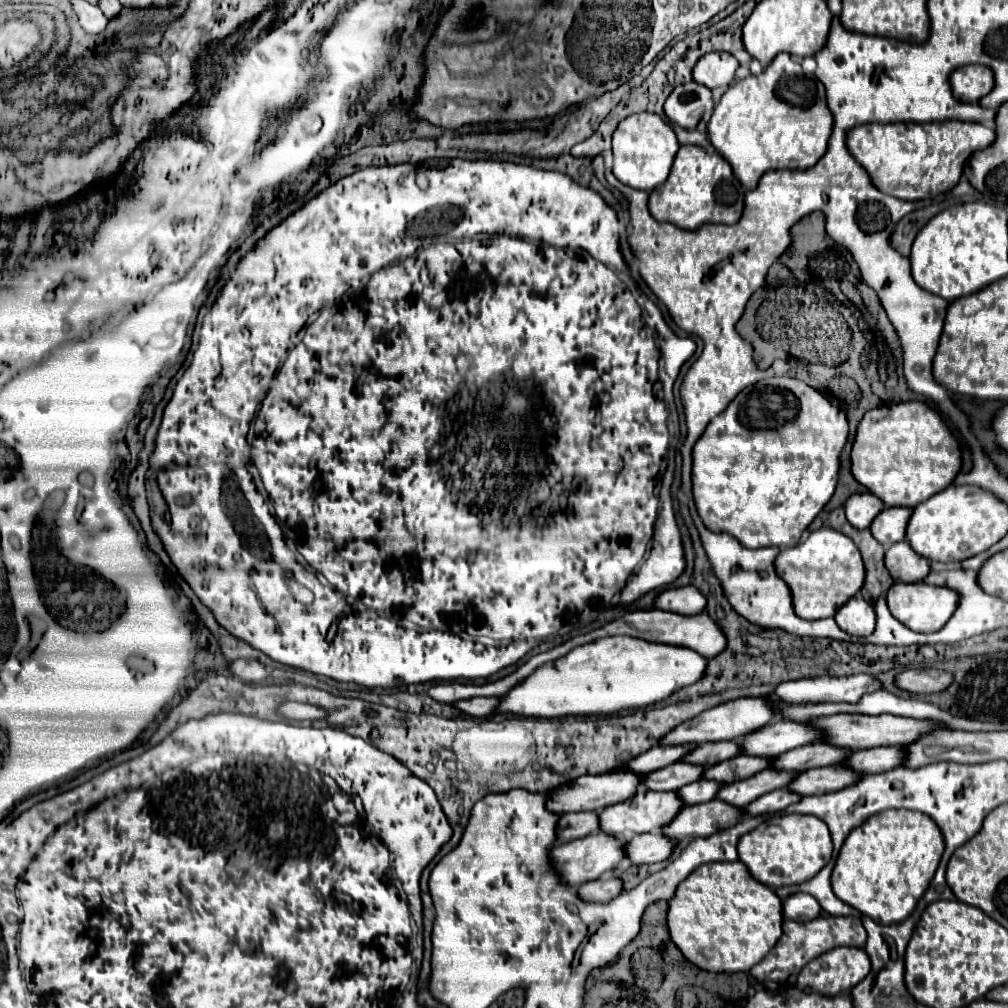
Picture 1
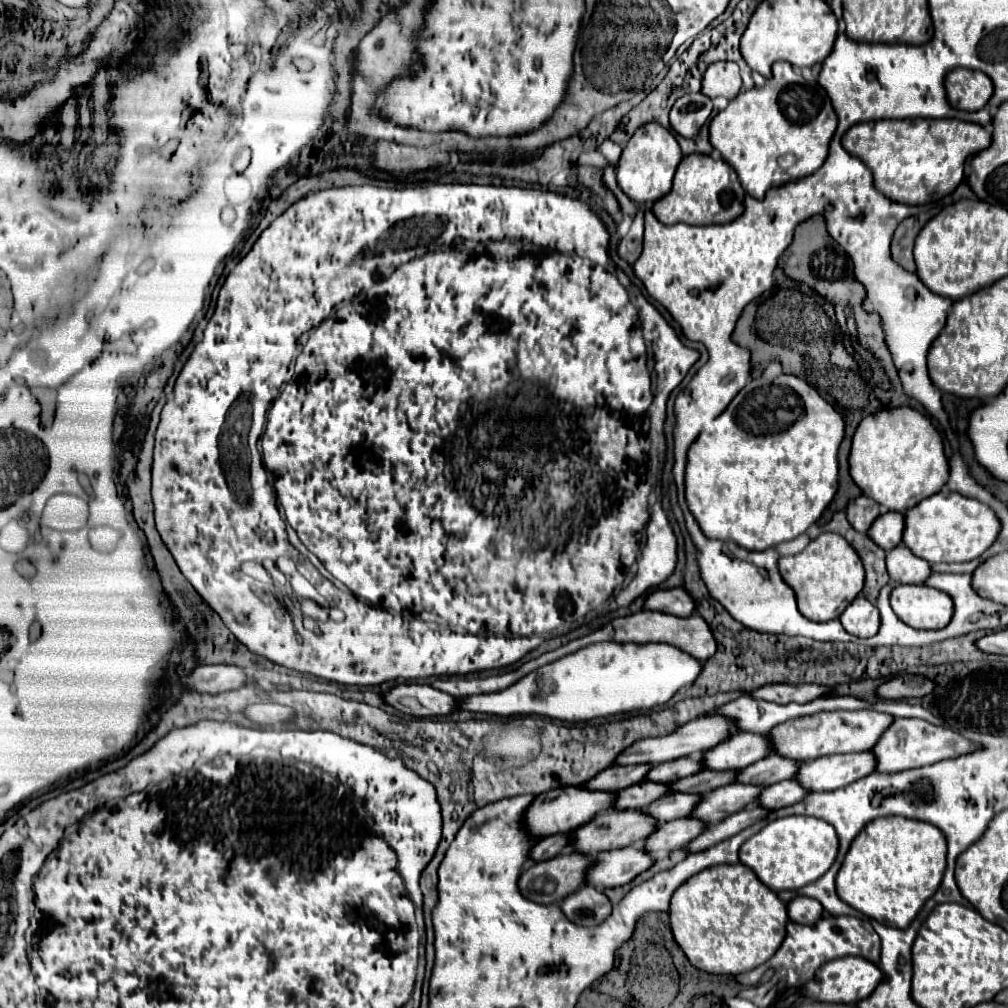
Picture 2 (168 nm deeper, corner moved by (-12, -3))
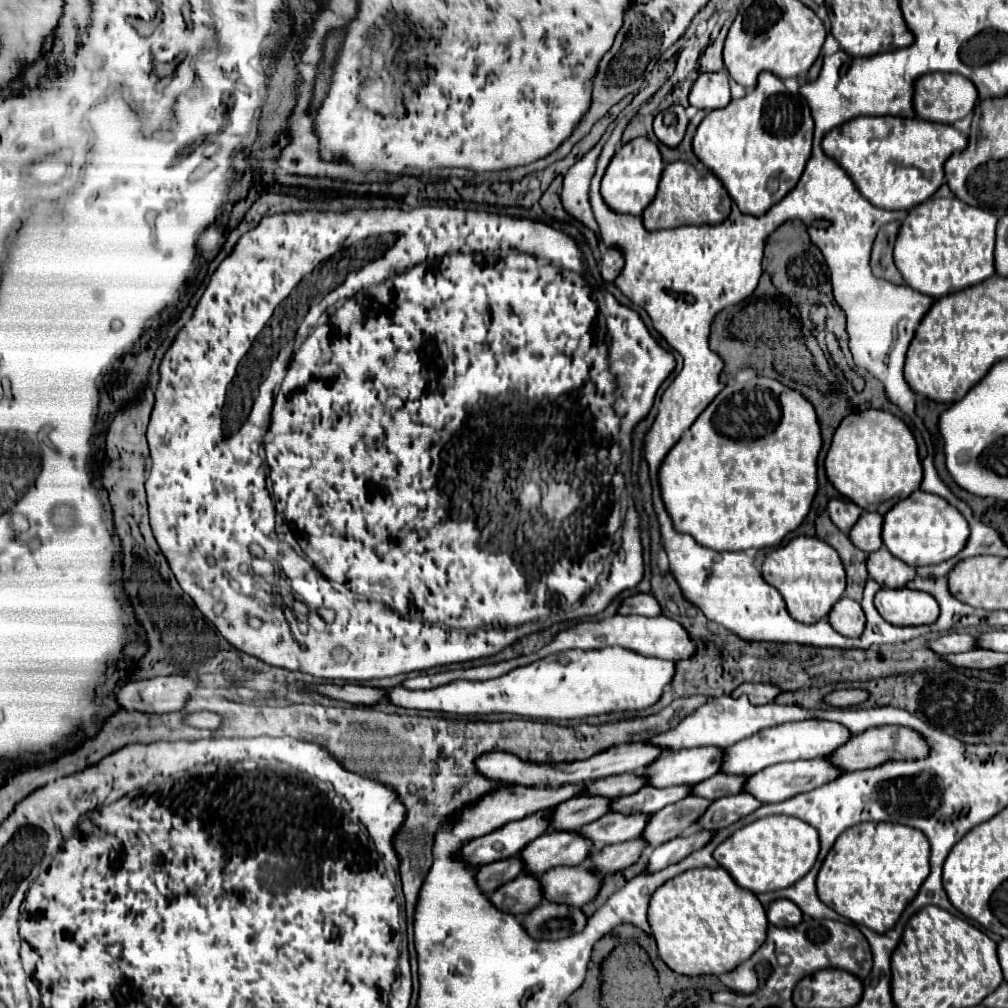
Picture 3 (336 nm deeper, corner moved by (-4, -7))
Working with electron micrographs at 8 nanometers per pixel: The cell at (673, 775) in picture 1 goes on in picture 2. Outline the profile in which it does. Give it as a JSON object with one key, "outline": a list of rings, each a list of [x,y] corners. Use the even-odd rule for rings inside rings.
{"outline":[[[636,783],[616,793],[614,809],[626,811],[626,809],[642,809],[648,807],[652,801],[664,797],[668,793],[668,787],[662,783]]]}

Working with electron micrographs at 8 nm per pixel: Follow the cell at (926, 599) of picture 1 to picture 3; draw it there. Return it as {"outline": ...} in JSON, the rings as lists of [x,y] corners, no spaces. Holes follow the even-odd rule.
{"outline":[[[880,589],[874,605],[878,613],[892,625],[918,627],[930,625],[938,619],[940,609],[930,593],[918,589]]]}

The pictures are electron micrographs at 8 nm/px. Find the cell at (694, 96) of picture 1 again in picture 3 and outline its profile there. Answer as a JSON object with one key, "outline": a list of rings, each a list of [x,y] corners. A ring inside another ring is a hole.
{"outline":[[[672,105],[666,111],[660,111],[660,115],[656,115],[654,133],[664,145],[676,147],[684,139],[688,121],[690,119],[686,115],[686,109],[682,105]]]}

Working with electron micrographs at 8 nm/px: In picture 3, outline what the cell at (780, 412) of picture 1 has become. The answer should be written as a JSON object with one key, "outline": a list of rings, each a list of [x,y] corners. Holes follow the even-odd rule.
{"outline":[[[754,377],[750,381],[742,383],[728,383],[724,391],[718,393],[718,397],[706,407],[706,411],[694,421],[694,425],[682,435],[680,443],[676,443],[670,449],[670,455],[666,457],[666,463],[660,467],[660,487],[662,487],[662,499],[664,505],[674,521],[674,527],[680,533],[692,535],[700,545],[716,549],[716,551],[748,551],[748,549],[766,549],[766,547],[778,547],[782,539],[802,525],[806,515],[810,513],[812,501],[816,497],[818,489],[818,477],[816,477],[816,461],[822,449],[822,435],[820,435],[820,423],[816,417],[816,411],[812,403],[796,389],[790,389],[782,385],[780,381],[774,381],[770,377]]]}

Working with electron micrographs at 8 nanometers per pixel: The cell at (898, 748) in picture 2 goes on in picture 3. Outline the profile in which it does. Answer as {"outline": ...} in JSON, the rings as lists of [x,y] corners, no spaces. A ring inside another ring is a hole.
{"outline":[[[884,725],[884,727],[872,727],[864,733],[852,735],[850,743],[842,747],[842,751],[836,751],[830,755],[830,761],[846,771],[862,771],[862,769],[874,769],[888,761],[914,761],[914,759],[926,759],[932,753],[930,741],[920,735],[918,731],[910,727],[900,725]]]}

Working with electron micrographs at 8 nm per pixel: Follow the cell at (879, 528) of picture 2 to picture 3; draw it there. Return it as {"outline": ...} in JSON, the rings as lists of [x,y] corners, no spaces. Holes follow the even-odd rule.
{"outline":[[[864,513],[850,531],[852,543],[866,553],[878,551],[884,545],[882,525],[884,525],[884,517],[880,513]]]}

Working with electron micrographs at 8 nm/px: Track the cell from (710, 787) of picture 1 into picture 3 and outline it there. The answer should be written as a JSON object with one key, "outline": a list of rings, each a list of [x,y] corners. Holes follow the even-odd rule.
{"outline":[[[606,813],[602,819],[586,825],[580,829],[582,835],[590,837],[596,845],[612,845],[612,843],[624,843],[630,839],[636,839],[642,835],[644,827],[648,825],[650,815],[622,815],[622,813]]]}

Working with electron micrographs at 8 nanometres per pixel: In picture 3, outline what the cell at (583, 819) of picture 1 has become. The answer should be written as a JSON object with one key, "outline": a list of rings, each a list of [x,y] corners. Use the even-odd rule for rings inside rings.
{"outline":[[[514,857],[500,863],[490,863],[486,867],[478,869],[478,883],[486,893],[496,891],[500,885],[514,879],[518,873],[522,873],[522,859]]]}

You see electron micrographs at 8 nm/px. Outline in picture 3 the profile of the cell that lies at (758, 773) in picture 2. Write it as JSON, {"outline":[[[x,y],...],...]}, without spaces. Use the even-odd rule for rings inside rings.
{"outline":[[[718,773],[712,775],[710,779],[698,783],[694,787],[694,793],[706,799],[720,799],[720,797],[728,797],[728,795],[736,795],[744,789],[748,781],[748,775],[730,775],[730,773]]]}

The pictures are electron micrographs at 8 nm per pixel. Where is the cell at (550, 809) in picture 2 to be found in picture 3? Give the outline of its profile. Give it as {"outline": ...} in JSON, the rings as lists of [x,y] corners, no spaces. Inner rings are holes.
{"outline":[[[542,809],[524,819],[510,821],[504,827],[494,829],[490,835],[482,835],[478,839],[468,841],[462,847],[460,857],[470,865],[486,865],[500,859],[516,857],[528,843],[532,843],[538,835],[544,835],[550,829],[552,809]]]}

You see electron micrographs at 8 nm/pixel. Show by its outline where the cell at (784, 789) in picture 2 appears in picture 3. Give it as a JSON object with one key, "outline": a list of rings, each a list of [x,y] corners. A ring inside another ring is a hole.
{"outline":[[[750,793],[722,797],[710,805],[706,815],[698,823],[704,829],[722,829],[722,827],[728,827],[728,825],[736,823],[738,819],[754,813],[760,807],[762,807],[762,803],[758,803],[758,799]]]}

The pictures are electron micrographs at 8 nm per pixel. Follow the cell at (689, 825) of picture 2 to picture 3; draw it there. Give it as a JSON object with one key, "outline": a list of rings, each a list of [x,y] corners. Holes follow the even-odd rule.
{"outline":[[[638,837],[638,839],[630,839],[626,843],[606,845],[602,849],[596,849],[590,855],[590,859],[596,865],[596,871],[600,875],[606,875],[606,873],[612,873],[612,871],[618,871],[618,869],[626,869],[632,863],[636,863],[646,847],[650,847],[650,843],[646,839],[642,839],[642,837]]]}

